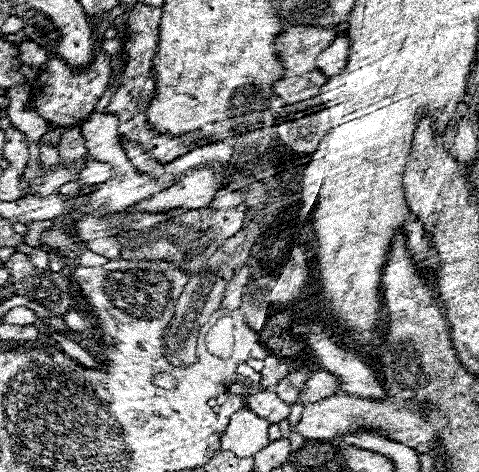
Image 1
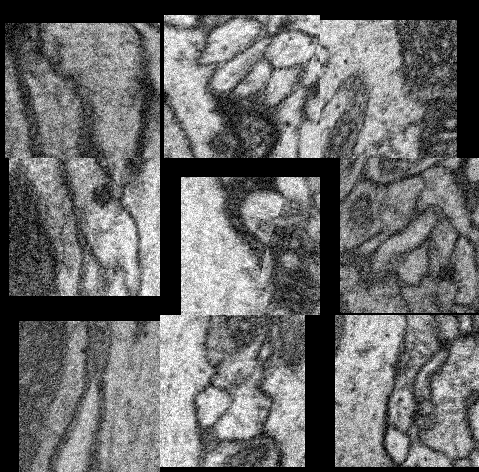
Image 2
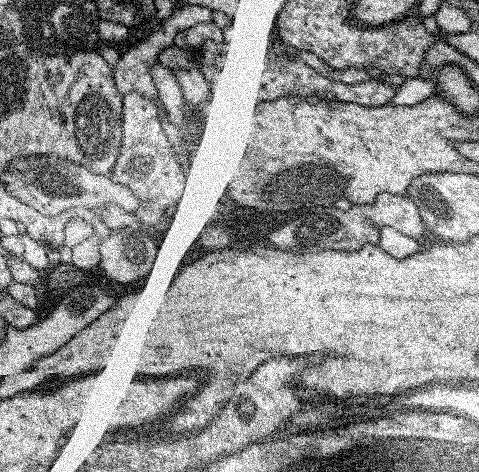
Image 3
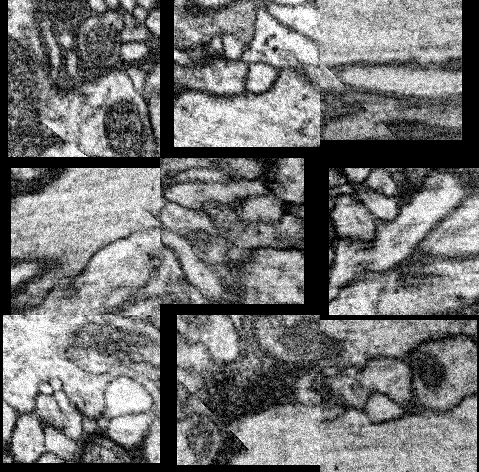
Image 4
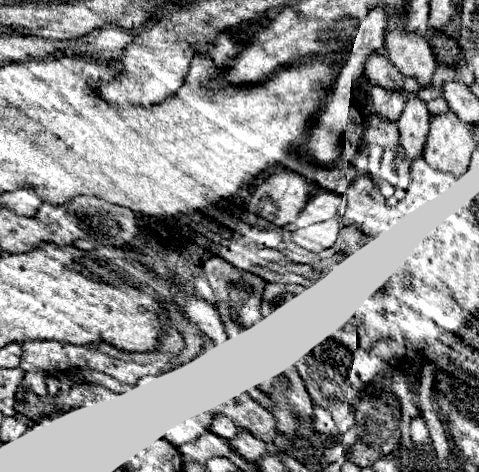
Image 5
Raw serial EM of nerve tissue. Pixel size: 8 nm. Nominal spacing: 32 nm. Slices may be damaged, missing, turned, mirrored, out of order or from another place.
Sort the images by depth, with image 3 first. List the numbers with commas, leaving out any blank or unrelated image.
3, 2, 4, 5, 1

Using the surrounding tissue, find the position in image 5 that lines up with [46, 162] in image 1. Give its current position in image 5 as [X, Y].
[220, 471]

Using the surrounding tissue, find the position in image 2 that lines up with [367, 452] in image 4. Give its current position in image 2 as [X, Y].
[160, 411]

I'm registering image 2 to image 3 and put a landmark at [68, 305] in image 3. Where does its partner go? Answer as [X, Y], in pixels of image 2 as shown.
[224, 131]

